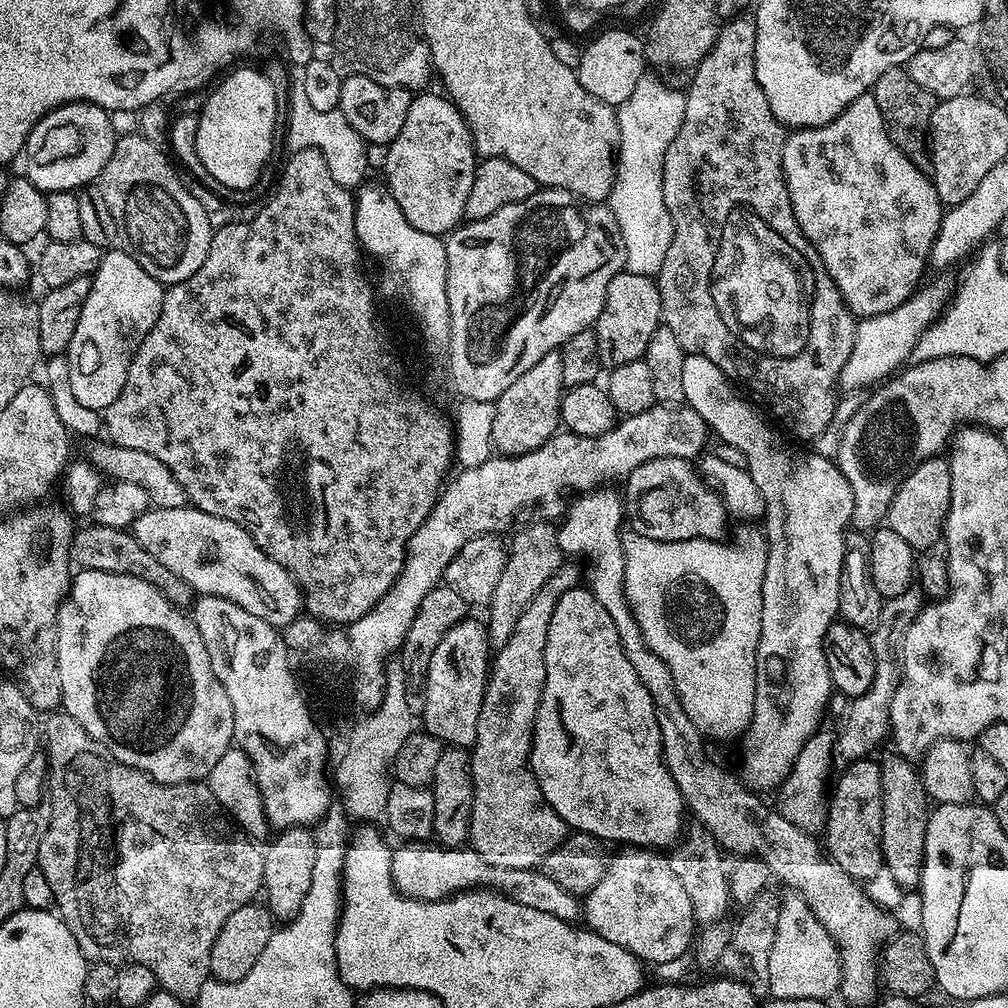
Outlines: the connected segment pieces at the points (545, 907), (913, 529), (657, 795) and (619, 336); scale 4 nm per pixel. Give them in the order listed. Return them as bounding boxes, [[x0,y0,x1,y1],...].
[[392,842,582,922],[887,455,950,550],[528,586,686,850],[594,272,662,370]]

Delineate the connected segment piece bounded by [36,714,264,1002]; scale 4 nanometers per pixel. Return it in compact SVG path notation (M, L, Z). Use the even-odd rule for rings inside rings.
M52 714L42 724L42 740L48 743L47 791L52 796L52 812L47 813L48 825L46 834L42 834L42 842L38 846L36 867L46 874L46 882L50 882L50 890L54 890L55 911L60 919L66 922L70 934L78 942L85 960L97 964L137 964L146 966L154 974L157 985L163 991L174 994L185 1002L195 1001L196 995L210 978L210 950L214 946L214 938L218 938L218 930L222 930L226 918L234 914L234 910L242 910L242 906L253 903L264 886L264 853L261 847L228 814L216 801L207 783L191 784L159 784L157 780L139 772L136 768L126 766L102 742L90 738L86 730L74 718L67 714Z

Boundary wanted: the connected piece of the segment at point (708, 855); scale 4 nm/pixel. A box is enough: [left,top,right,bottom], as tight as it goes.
[668,822,730,926]

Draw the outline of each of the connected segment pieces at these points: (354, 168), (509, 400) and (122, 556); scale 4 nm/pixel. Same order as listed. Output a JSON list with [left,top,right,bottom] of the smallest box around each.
[[288,82,368,190],[493,351,564,456],[70,522,193,610]]

